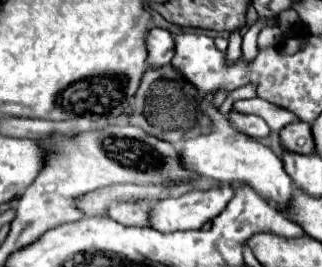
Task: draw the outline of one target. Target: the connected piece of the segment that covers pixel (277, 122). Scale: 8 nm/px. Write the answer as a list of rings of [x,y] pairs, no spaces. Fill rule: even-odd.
[[[250,98],[250,100],[238,100],[234,102],[234,110],[238,112],[250,112],[250,114],[258,114],[260,118],[266,120],[266,124],[280,132],[284,126],[296,122],[298,118],[292,112],[286,112],[286,108],[280,108],[272,102],[266,102],[262,98]]]

